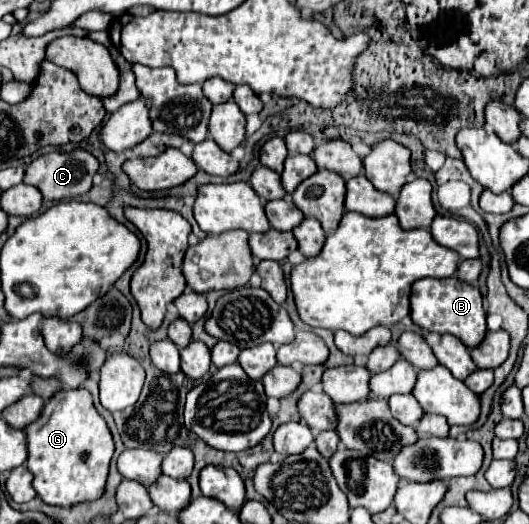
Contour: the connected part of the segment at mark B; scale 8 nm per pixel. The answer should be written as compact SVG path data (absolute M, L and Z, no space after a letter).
M458 277L450 279L420 279L412 285L410 295L412 321L422 329L434 333L450 333L458 337L468 349L478 347L486 337L486 311L482 307L482 295L470 283L460 281Z

